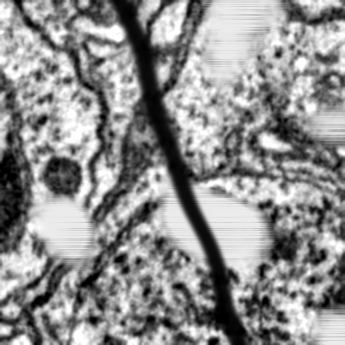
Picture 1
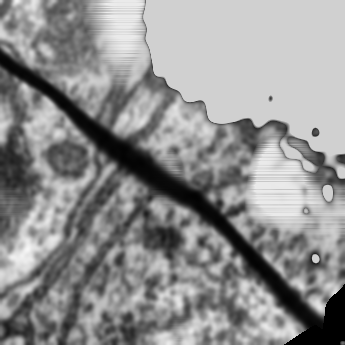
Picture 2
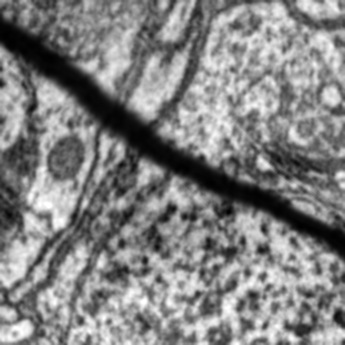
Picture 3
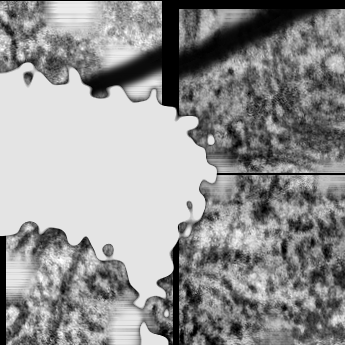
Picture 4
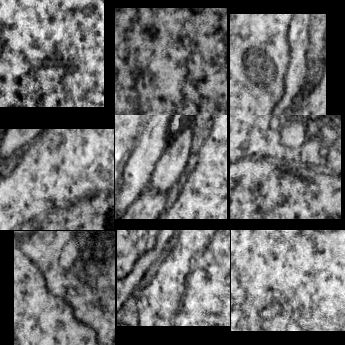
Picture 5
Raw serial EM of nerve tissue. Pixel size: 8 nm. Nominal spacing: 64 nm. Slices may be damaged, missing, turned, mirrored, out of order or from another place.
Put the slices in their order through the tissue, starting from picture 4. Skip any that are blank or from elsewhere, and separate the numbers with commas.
4, 3, 1, 2, 5

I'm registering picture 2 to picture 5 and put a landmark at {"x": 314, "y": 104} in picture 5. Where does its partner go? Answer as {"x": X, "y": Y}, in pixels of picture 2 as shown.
{"x": 126, "y": 183}

